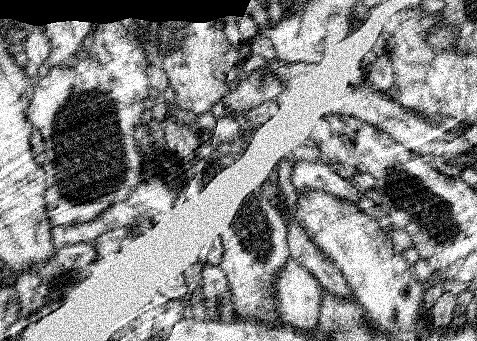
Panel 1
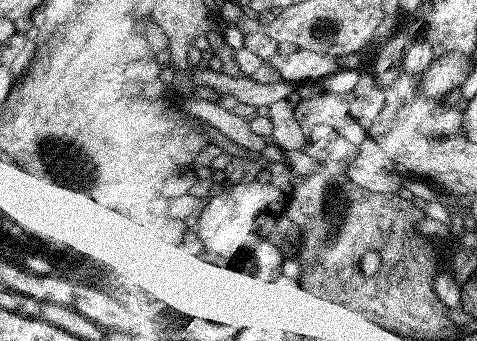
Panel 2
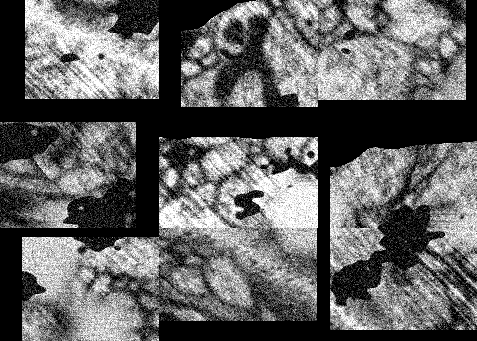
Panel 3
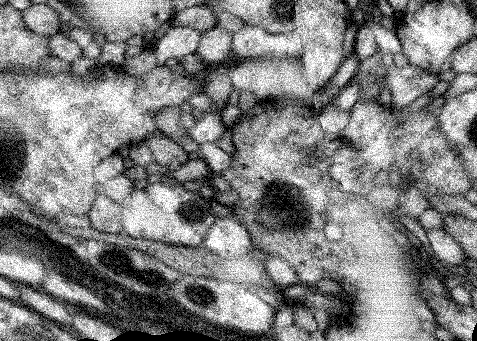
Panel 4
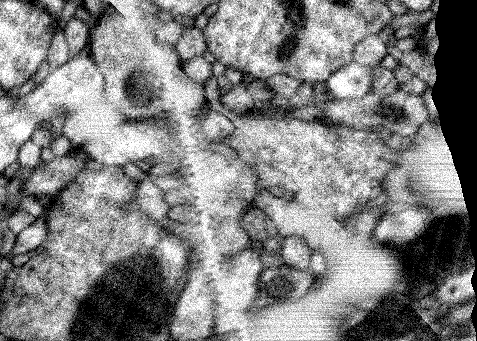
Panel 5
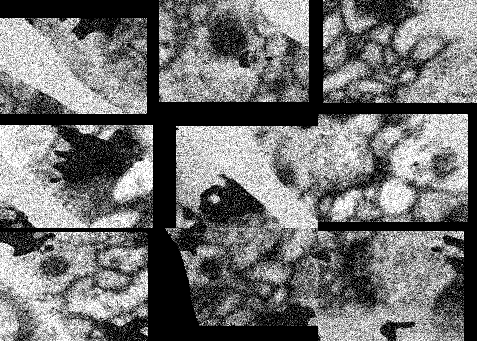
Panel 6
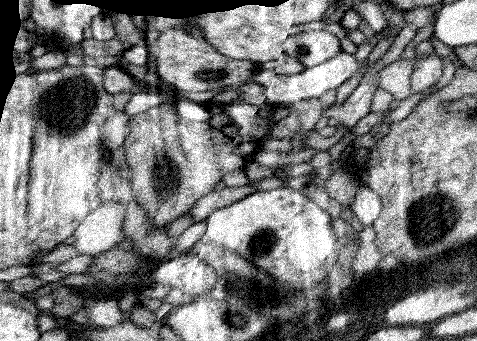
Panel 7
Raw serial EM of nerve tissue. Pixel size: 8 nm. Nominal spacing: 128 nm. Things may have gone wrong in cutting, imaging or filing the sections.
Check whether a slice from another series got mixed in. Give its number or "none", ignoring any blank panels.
1

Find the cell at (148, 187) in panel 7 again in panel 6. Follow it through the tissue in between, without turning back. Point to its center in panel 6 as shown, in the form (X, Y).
(72, 59)

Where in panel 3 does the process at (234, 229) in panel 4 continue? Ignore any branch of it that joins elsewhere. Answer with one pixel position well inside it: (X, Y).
(226, 281)

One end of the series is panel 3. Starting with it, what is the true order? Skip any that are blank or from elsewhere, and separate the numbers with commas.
3, 5, 4, 2, 6, 7

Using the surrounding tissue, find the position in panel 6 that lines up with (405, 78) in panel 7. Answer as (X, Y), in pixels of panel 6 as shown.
(407, 45)

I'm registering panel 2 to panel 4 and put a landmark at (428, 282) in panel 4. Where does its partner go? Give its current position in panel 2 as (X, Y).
(471, 266)

